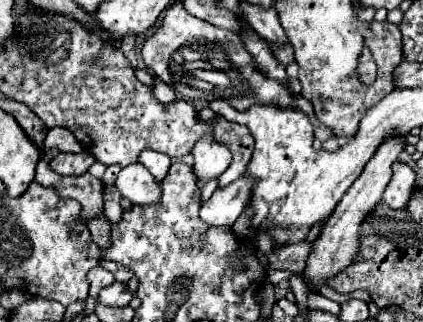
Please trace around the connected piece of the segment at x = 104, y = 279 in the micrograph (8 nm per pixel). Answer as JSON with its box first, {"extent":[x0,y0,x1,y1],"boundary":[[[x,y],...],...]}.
{"extent":[88,265,114,297],"boundary":[[[96,265],[92,271],[88,271],[88,281],[90,281],[90,295],[98,297],[100,289],[114,283],[114,275],[110,271],[106,271],[102,265]]]}

